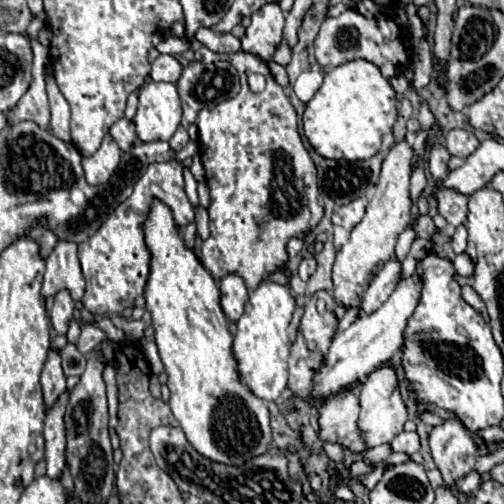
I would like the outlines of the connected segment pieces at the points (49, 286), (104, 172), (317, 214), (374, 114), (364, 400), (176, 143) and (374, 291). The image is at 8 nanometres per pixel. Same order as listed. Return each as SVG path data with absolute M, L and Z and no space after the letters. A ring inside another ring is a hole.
M58 242L52 256L46 260L46 274L42 284L42 298L54 296L58 290L68 288L72 299L81 301L84 296L84 274L78 262L78 246Z
M106 134L98 152L90 158L82 158L82 166L86 172L88 184L92 184L92 186L106 184L110 180L110 176L114 174L114 170L118 168L120 154L122 154L122 150L114 142L114 138L110 134Z
M206 46L196 50L196 60L210 62L210 60L228 60L240 74L242 90L236 98L224 100L214 108L204 108L198 112L198 144L200 156L206 170L206 184L210 188L212 204L208 208L210 214L210 238L202 244L202 262L210 270L210 274L218 280L228 272L236 272L242 276L248 288L256 288L264 280L266 274L274 270L282 270L288 262L286 242L296 236L304 238L322 218L322 208L316 202L318 186L316 186L316 166L302 144L298 134L298 118L296 110L290 104L288 96L284 94L282 86L276 84L268 66L252 54L236 52L236 54L216 54L210 52ZM258 72L266 78L264 92L252 92L248 88L248 74Z
M352 60L346 62L334 70L330 70L324 76L324 84L314 94L314 98L306 104L302 122L304 122L304 134L312 148L332 160L368 160L372 158L382 144L382 138L392 132L392 126L396 122L396 92L390 86L390 82L382 76L380 68L374 66L368 60Z
M380 364L374 372L368 374L368 380L362 384L360 408L362 408L360 430L364 432L364 440L368 440L368 448L378 444L390 444L390 440L404 430L404 424L408 420L408 410L398 388L398 374L392 366Z
M180 126L178 130L176 130L176 134L170 138L170 146L172 146L172 150L182 150L186 144L190 142L190 138L188 138L188 132Z
M392 256L384 268L374 276L364 300L362 300L362 310L360 310L360 316L368 314L368 312L374 312L376 308L380 308L388 296L394 292L396 284L400 282L400 276L402 276L402 264L398 262L396 256Z

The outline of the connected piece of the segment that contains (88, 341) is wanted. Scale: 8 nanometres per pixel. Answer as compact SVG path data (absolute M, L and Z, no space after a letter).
M82 326L82 334L80 334L80 340L76 342L76 346L78 346L78 350L82 352L82 354L88 354L88 352L92 352L102 340L106 338L106 334L102 332L102 330L98 330L96 326Z

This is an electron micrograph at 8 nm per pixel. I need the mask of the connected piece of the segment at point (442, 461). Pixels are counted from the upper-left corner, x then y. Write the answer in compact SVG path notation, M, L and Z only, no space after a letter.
M456 416L446 418L440 426L432 428L430 450L438 470L442 472L444 484L452 492L456 492L454 480L466 476L476 464L476 458L474 458L476 444L470 432Z

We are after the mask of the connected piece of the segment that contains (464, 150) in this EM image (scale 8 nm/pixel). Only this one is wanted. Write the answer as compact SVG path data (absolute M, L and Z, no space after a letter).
M454 128L454 130L450 130L446 134L446 148L454 156L466 158L466 156L470 156L478 148L478 144L480 144L478 138L472 132L468 132L468 130Z

